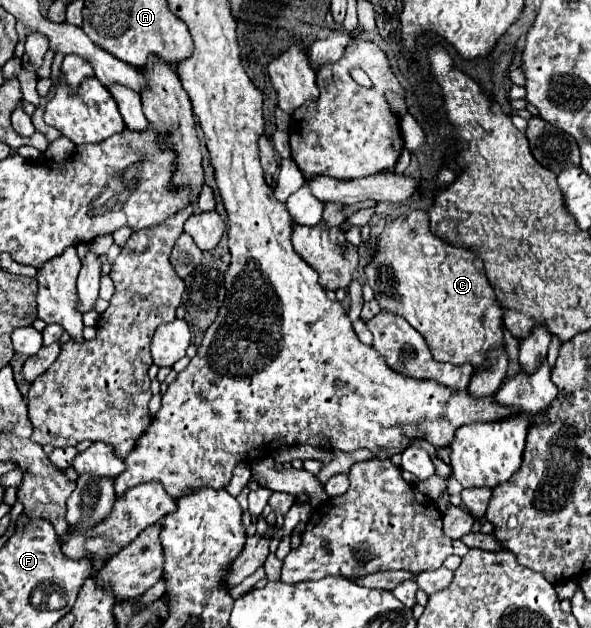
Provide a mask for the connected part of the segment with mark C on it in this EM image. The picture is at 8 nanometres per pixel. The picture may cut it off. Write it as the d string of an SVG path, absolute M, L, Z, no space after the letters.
M410 210L388 222L364 268L368 284L382 310L404 316L426 338L436 360L472 362L478 368L468 386L470 396L490 396L498 390L510 366L506 344L502 344L502 308L484 274L482 258L470 248L450 246L430 232L428 224L426 210Z

